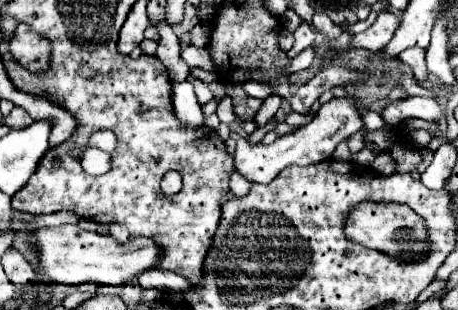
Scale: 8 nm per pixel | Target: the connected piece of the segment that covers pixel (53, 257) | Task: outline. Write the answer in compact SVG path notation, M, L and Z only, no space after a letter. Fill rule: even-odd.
M62 225L40 229L32 235L34 249L38 251L40 271L48 283L80 285L94 281L98 285L130 285L140 273L154 269L162 257L162 247L146 237L132 237L126 243L118 243L112 235L98 235L84 231L78 225Z

